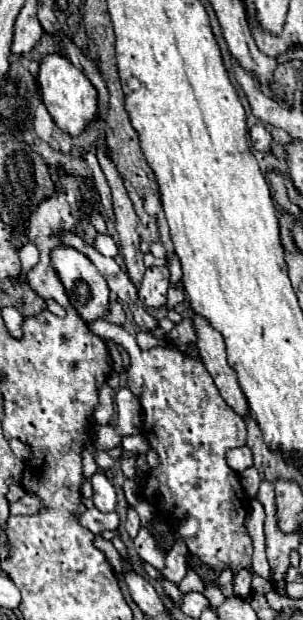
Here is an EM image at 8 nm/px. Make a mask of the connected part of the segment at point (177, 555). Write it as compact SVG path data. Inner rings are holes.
M179 539L171 551L165 555L165 567L161 571L157 571L155 567L147 565L143 561L143 567L145 571L153 577L153 579L167 579L171 583L181 583L181 579L187 575L187 567L185 567L185 559L187 559L187 547L183 545L183 541Z

